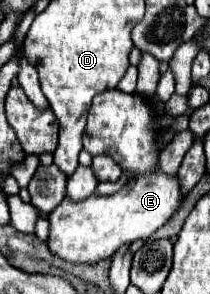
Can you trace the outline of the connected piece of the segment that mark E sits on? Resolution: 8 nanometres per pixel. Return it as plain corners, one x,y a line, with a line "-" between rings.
162,172
136,176
120,192
112,196
92,194
80,202
64,198
52,210
52,214
48,214
50,232
46,244
52,254
66,262
96,264
100,260
112,258
112,254
124,242
134,242
138,238
152,236
180,208
182,200
184,196
180,194
178,178
170,178

